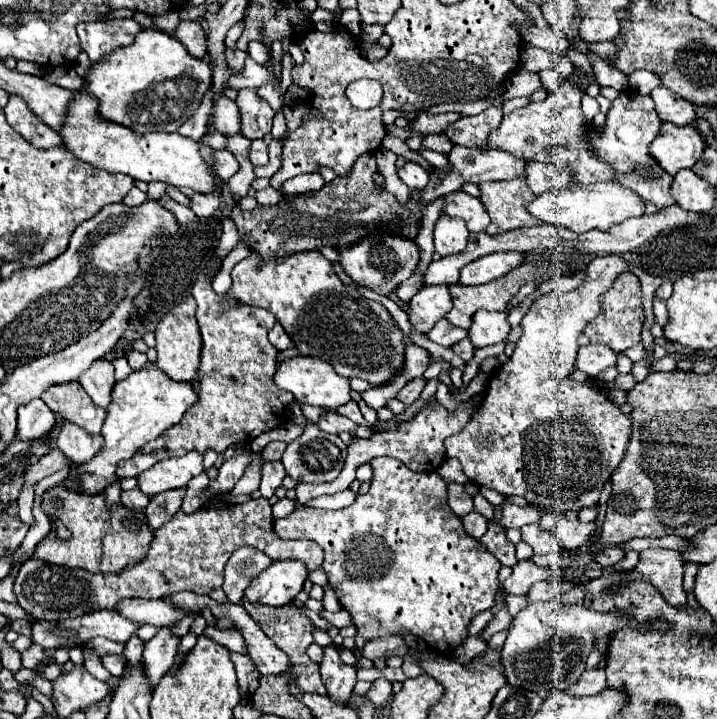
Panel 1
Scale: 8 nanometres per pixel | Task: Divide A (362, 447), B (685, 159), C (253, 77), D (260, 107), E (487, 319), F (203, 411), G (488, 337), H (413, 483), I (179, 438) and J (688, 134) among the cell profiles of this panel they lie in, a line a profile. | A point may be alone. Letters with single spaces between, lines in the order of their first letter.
A
B J
C
D
E G
F I
H

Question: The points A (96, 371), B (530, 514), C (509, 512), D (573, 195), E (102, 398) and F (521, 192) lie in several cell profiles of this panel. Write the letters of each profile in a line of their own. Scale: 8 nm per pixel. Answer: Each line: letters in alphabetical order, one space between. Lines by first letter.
A E
B C
D
F

